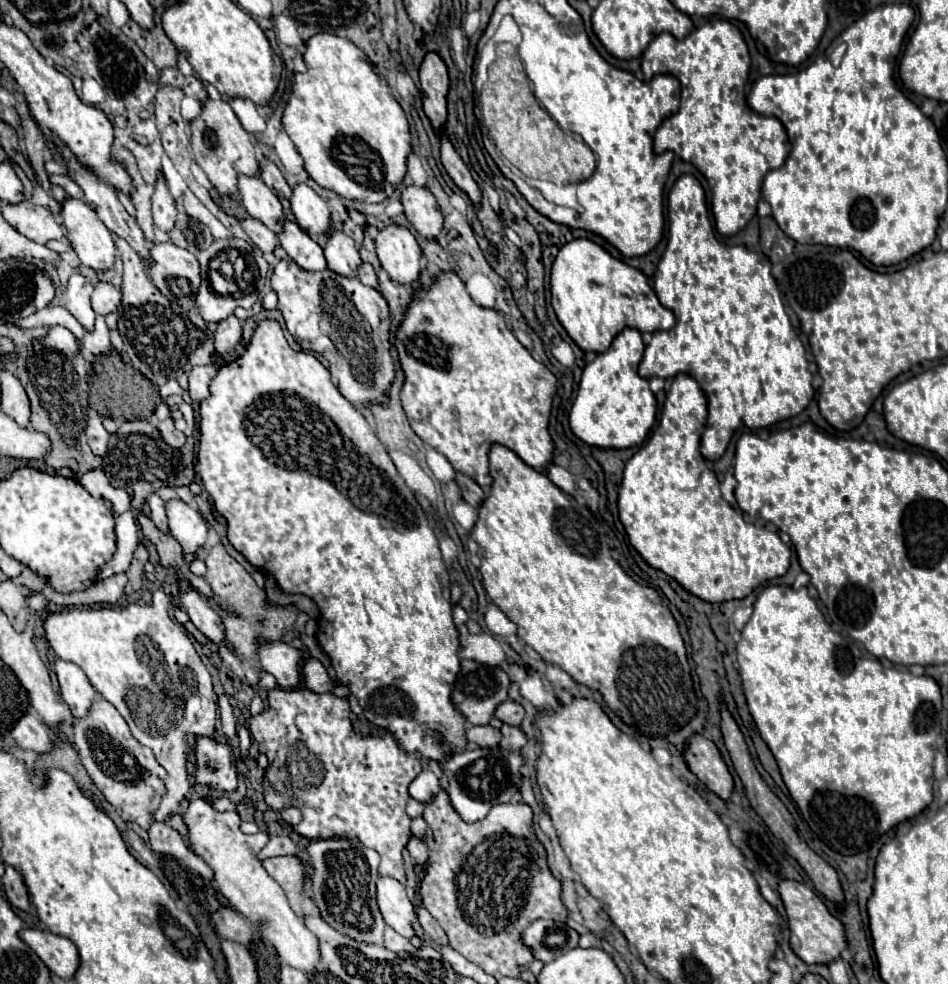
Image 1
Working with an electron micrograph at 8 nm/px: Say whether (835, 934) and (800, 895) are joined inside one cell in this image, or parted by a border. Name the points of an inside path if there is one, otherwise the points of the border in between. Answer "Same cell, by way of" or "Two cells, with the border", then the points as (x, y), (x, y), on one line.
Same cell, by way of (817, 914)

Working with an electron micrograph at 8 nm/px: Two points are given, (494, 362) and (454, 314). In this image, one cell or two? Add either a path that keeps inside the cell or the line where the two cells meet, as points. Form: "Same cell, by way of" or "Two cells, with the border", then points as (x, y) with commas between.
Same cell, by way of (482, 352)

